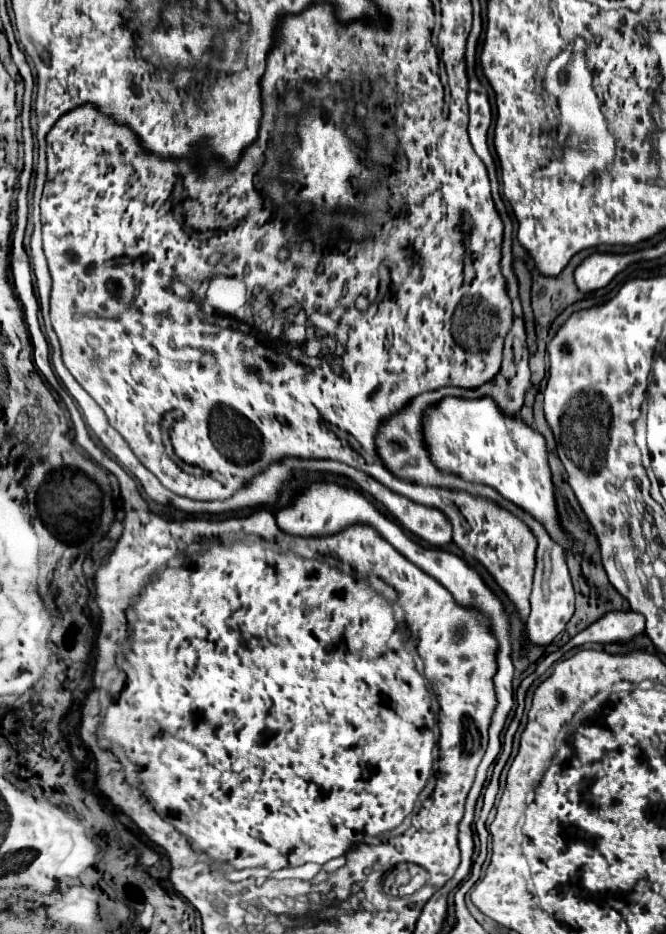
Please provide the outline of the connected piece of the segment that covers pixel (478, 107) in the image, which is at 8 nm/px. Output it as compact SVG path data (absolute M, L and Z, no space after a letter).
M473 71L473 85L469 85L469 137L473 143L473 149L477 155L485 161L491 179L497 181L497 171L495 171L495 161L487 145L487 131L491 125L491 105L489 105L489 95L483 83L479 81L477 73Z

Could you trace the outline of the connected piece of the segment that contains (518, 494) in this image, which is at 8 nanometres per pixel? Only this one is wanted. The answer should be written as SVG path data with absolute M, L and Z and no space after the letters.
M489 395L479 399L445 397L423 411L423 437L433 465L441 473L493 487L501 497L521 507L549 532L551 539L569 551L573 537L563 529L549 469L547 439L527 425L521 415L507 415Z

